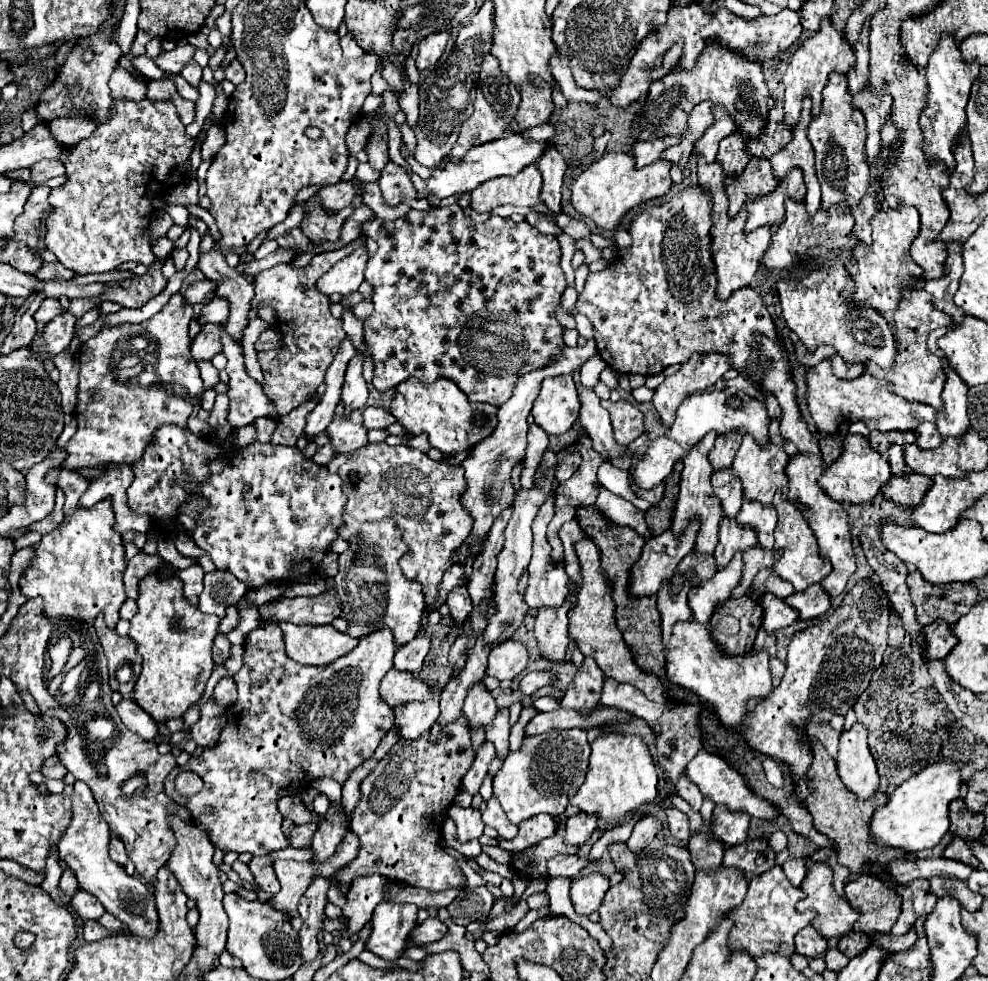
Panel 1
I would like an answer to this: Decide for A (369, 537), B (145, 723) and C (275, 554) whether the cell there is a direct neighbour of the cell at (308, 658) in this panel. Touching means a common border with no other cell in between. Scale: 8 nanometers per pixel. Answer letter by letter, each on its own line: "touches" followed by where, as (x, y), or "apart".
A: touches (352, 636)
B: apart
C: apart

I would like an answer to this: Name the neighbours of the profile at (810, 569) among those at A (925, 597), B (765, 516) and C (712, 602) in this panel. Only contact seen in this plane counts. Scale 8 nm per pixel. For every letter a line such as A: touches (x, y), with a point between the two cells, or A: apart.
A: apart
B: touches (775, 525)
C: apart

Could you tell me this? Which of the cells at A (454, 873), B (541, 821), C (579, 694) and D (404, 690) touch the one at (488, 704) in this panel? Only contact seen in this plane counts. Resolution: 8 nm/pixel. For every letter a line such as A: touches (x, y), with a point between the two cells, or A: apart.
A: touches (466, 723)
B: apart
C: apart
D: apart

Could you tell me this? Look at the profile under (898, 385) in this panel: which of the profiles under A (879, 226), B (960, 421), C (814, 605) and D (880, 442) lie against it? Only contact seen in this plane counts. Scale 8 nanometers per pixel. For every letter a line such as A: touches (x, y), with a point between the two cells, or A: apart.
A: touches (899, 303)
B: touches (942, 389)
C: apart
D: apart

